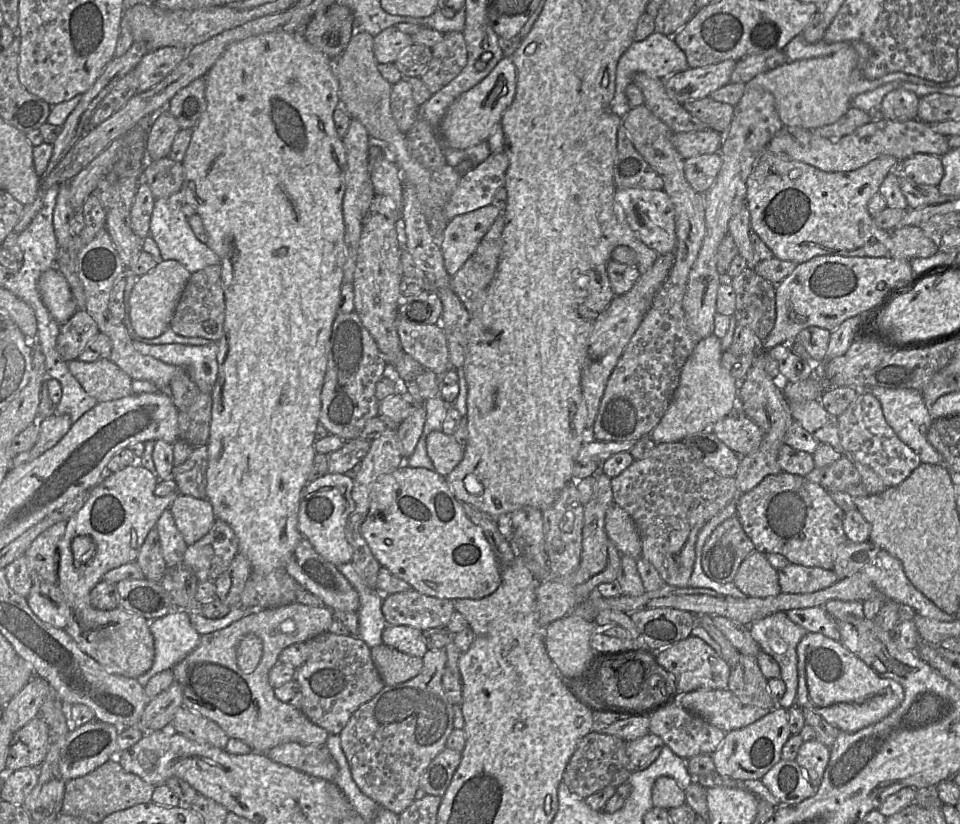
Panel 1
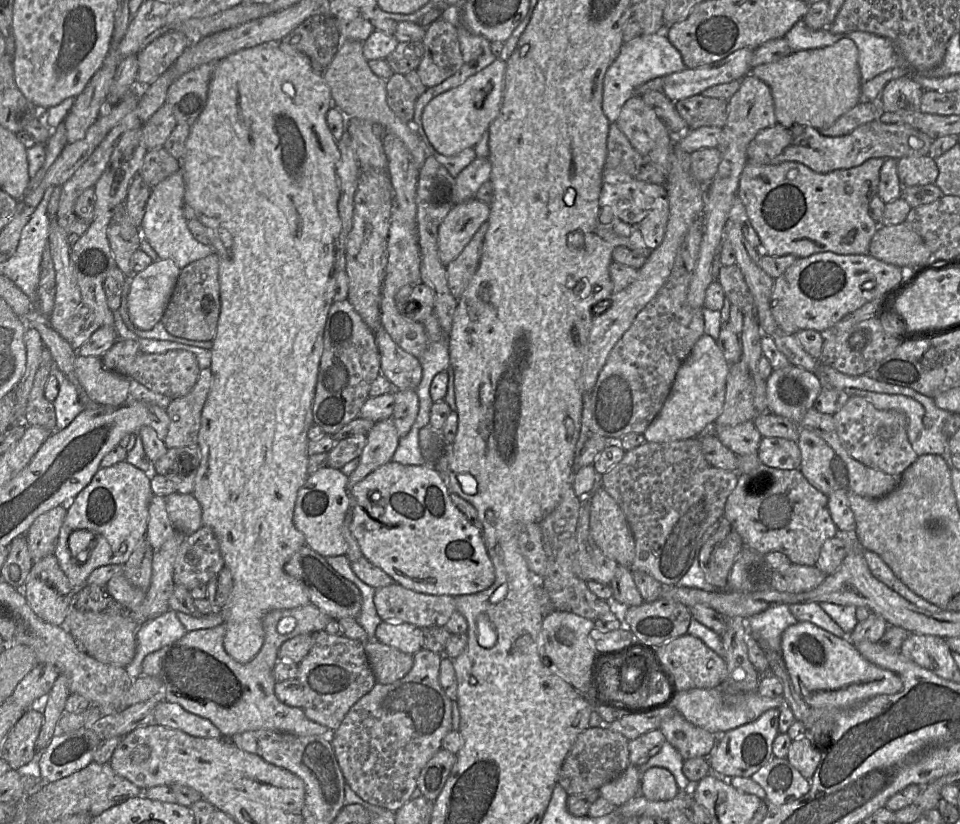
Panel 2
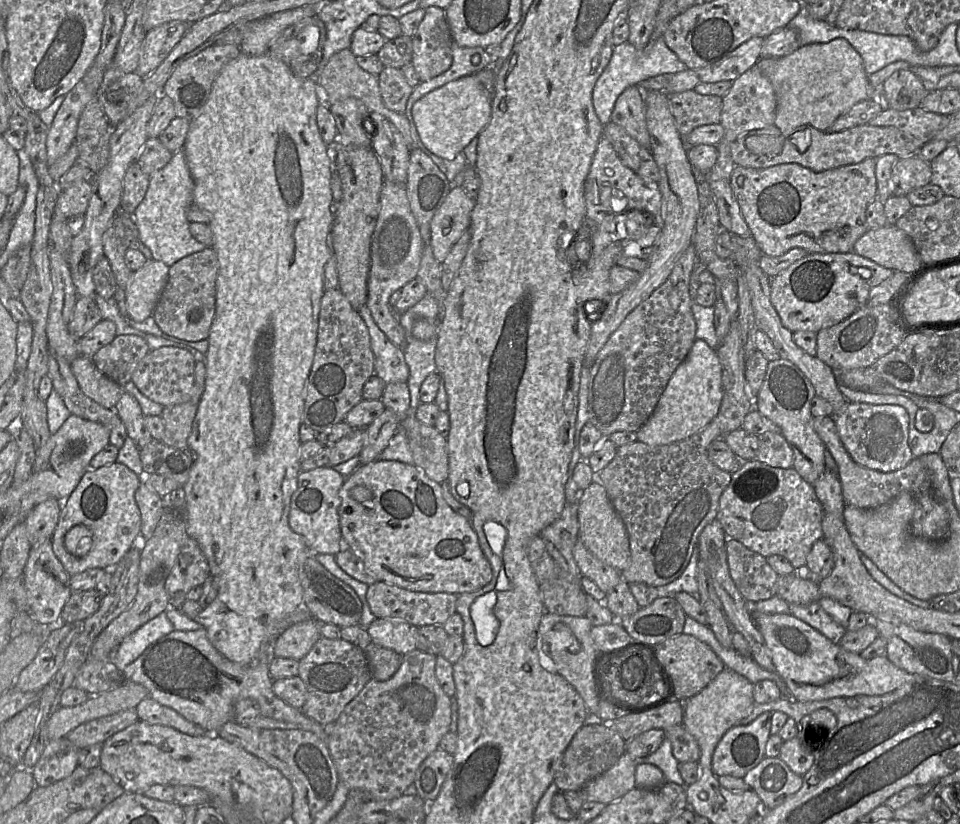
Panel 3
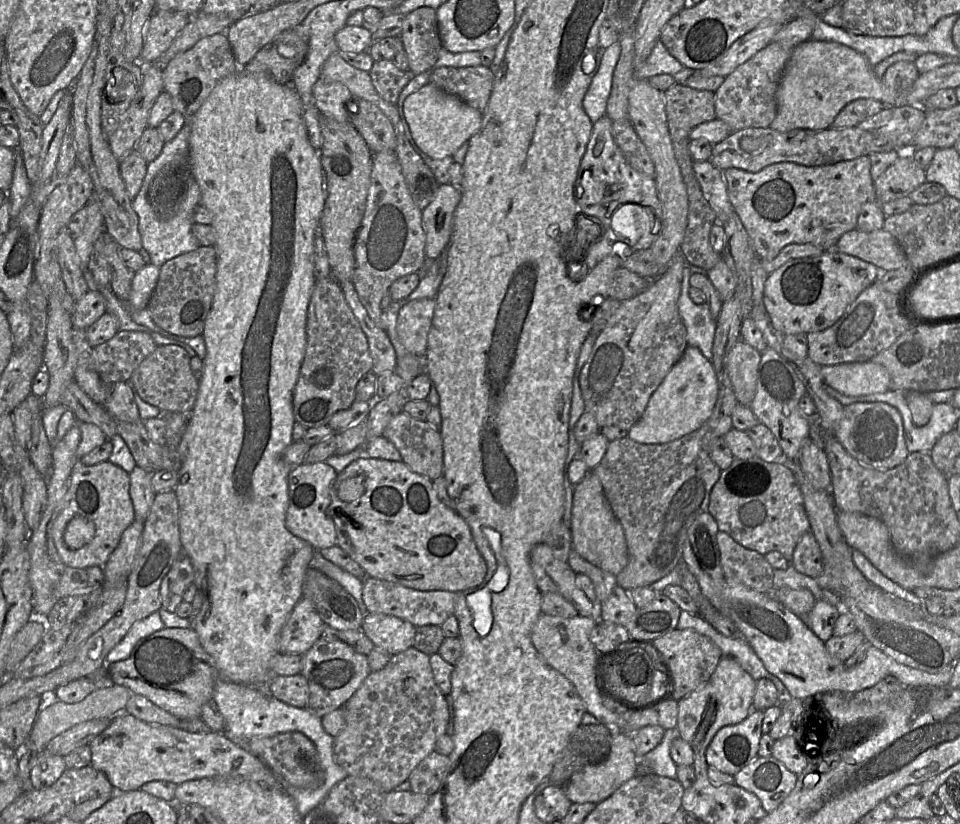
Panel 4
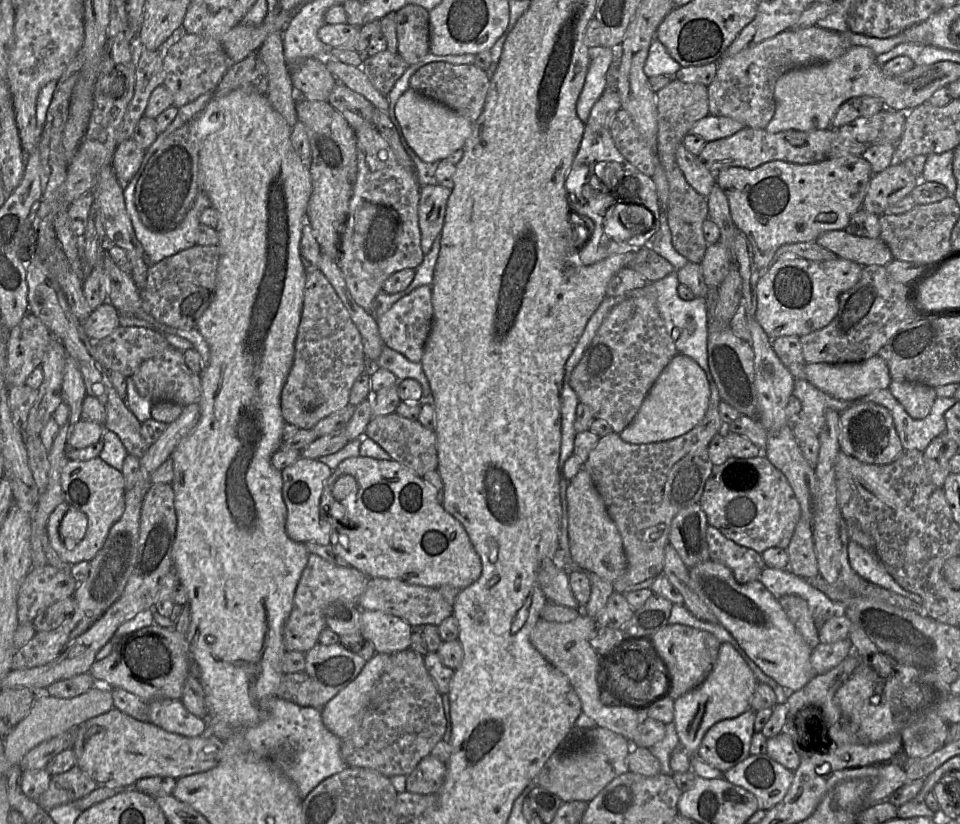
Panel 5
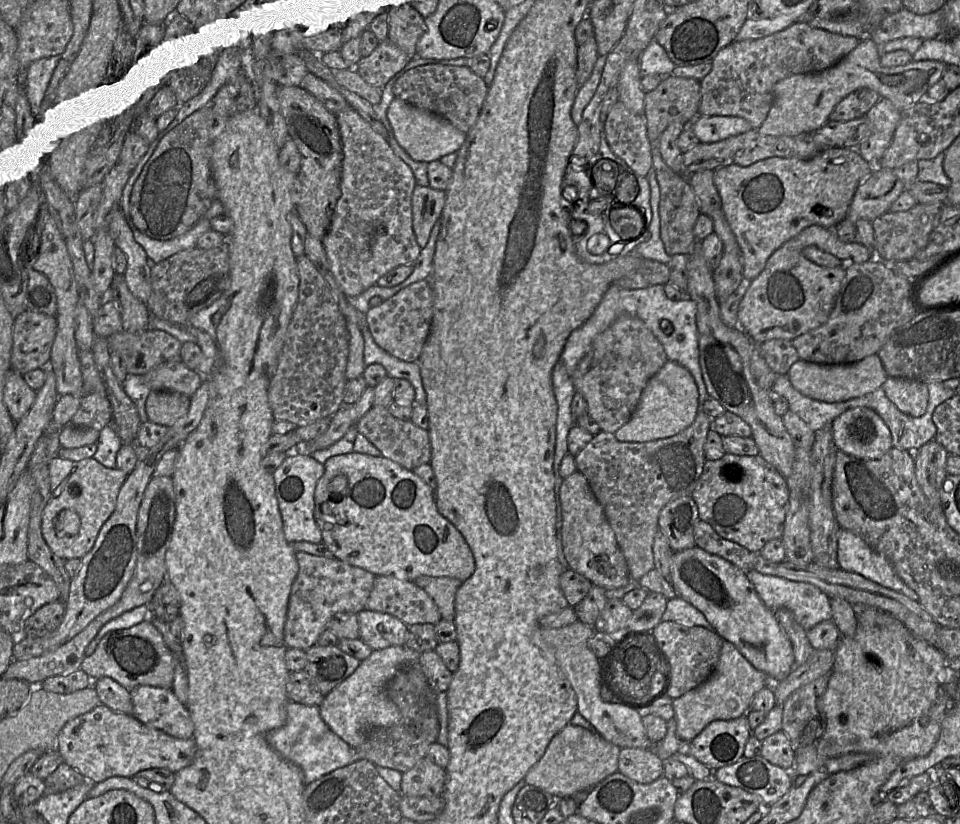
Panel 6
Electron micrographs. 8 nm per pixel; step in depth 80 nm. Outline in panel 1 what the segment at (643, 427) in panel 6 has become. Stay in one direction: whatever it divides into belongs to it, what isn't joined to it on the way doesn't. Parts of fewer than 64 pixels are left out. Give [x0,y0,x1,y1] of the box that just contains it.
[649,335,739,443]

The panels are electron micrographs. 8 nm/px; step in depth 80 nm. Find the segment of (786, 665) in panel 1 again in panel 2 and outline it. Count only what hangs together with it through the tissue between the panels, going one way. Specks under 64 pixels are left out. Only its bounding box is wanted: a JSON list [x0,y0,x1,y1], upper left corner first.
[745,604,797,653]

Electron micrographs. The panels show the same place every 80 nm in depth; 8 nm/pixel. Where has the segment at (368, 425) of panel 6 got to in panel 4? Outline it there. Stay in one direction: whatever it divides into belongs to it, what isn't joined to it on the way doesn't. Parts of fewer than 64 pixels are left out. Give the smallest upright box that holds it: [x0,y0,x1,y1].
[382,412,443,480]

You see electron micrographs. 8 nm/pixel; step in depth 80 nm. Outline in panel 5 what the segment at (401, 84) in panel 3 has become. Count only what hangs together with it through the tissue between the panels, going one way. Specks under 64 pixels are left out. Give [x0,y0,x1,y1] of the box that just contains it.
[361,49,408,97]

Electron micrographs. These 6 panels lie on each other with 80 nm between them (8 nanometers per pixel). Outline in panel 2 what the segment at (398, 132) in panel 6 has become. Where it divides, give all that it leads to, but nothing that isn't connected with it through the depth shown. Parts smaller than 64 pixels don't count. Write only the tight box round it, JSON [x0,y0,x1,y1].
[422,58,506,156]

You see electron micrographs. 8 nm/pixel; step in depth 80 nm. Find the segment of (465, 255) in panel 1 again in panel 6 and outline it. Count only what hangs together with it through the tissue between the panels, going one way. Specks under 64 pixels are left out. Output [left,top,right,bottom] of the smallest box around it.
[412,185,446,248]

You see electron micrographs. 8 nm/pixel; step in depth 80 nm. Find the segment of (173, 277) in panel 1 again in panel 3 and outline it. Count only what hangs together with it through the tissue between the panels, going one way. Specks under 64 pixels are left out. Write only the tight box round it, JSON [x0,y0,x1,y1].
[126,260,169,321]

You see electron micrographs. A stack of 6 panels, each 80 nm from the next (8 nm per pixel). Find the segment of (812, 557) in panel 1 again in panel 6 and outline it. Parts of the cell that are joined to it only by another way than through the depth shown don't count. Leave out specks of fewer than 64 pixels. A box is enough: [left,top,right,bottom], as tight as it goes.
[691,453,789,553]

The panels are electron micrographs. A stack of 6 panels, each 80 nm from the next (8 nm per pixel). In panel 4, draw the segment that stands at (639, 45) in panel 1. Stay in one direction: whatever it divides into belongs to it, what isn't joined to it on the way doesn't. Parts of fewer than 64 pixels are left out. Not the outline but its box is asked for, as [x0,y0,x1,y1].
[583,40,684,123]

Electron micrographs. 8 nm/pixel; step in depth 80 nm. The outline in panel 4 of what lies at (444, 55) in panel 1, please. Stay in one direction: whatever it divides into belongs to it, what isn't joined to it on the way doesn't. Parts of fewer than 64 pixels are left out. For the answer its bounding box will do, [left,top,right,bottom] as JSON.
[399,7,442,75]

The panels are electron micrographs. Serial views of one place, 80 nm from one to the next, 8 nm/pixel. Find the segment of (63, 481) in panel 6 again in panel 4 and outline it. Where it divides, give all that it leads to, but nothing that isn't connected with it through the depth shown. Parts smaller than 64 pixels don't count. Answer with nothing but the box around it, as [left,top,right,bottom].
[52,461,135,568]

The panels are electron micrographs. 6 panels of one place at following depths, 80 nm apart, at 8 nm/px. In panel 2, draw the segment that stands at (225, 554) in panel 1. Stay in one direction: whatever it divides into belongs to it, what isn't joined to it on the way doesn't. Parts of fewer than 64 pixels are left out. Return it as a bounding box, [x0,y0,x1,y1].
[173,527,225,590]

